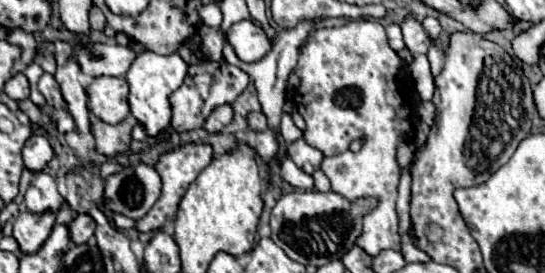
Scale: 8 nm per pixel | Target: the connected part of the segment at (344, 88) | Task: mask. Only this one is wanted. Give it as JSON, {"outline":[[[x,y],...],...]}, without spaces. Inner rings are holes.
{"outline":[[[360,18],[350,19],[343,26],[315,30],[301,48],[301,62],[297,64],[295,74],[301,78],[301,84],[293,96],[293,102],[295,102],[297,112],[305,118],[306,128],[303,138],[327,156],[321,164],[321,170],[331,180],[333,192],[345,196],[347,200],[357,200],[359,196],[379,198],[377,208],[369,212],[367,216],[363,216],[363,232],[357,240],[357,246],[363,248],[369,256],[377,256],[381,250],[401,250],[399,216],[395,210],[397,186],[399,186],[399,176],[401,176],[399,162],[397,162],[397,148],[399,144],[407,140],[405,122],[401,120],[403,118],[415,120],[421,98],[413,86],[413,80],[409,78],[409,70],[405,62],[389,46],[385,28],[376,20]],[[357,136],[359,140],[363,140],[361,150],[359,152],[347,150],[349,142],[357,140]]]}

